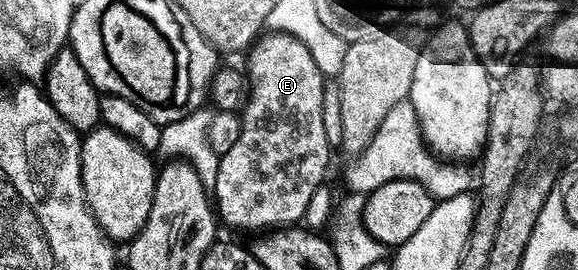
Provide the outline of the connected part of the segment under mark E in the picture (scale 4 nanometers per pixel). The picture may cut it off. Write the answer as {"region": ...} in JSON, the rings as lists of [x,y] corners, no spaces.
{"region":[[[274,31],[260,34],[253,46],[246,52],[247,67],[245,66],[245,79],[249,84],[249,94],[241,107],[242,127],[240,137],[233,147],[224,155],[219,156],[219,168],[217,169],[216,185],[213,190],[213,199],[217,204],[217,215],[231,227],[239,231],[255,231],[251,233],[266,233],[277,227],[289,227],[306,220],[309,201],[318,187],[324,186],[323,178],[327,175],[327,166],[331,163],[333,148],[325,137],[325,121],[321,121],[321,105],[323,104],[323,89],[325,86],[324,73],[314,63],[313,55],[298,37],[287,35],[283,31]]]}

